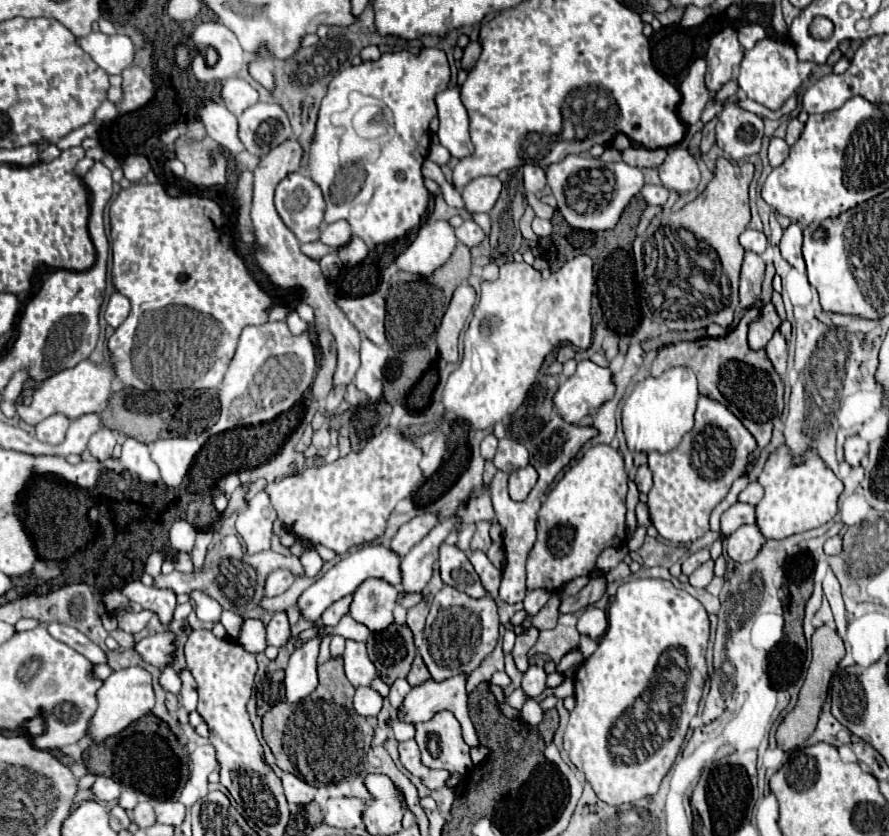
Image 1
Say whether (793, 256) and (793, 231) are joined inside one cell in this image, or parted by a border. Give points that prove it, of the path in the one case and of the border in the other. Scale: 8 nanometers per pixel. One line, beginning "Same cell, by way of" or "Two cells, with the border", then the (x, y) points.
Same cell, by way of (789, 244)

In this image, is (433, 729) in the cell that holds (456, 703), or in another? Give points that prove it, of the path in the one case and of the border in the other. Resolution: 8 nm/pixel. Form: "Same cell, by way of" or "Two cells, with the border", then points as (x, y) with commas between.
Two cells, with the border (414, 724), (429, 721), (429, 719), (432, 719), (442, 710), (450, 711), (459, 721), (465, 743), (470, 745), (470, 747)

